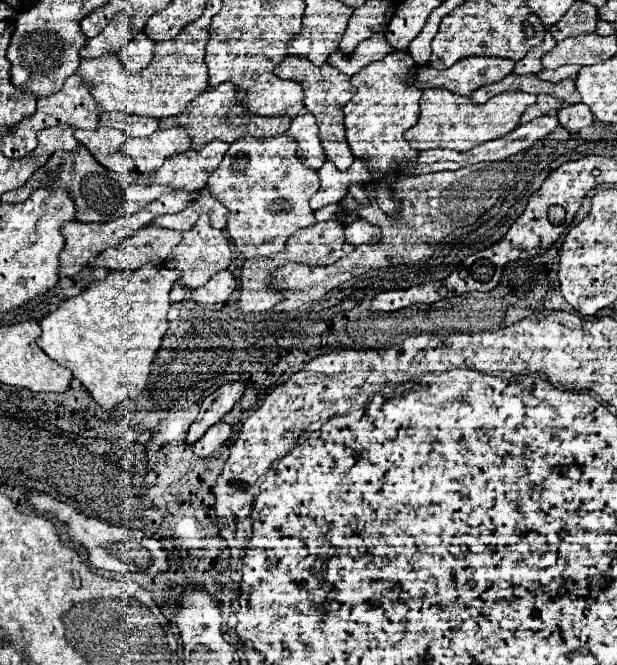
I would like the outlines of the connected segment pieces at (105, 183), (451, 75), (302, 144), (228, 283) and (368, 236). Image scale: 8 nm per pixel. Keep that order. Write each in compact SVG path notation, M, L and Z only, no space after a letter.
M212 141L203 146L199 150L189 150L181 155L173 155L171 159L167 157L161 165L161 169L153 171L153 173L141 173L141 171L133 171L127 175L115 173L105 169L103 165L97 163L95 157L91 157L89 149L85 149L81 143L75 151L55 151L49 161L45 163L45 167L37 169L33 173L33 177L19 187L17 191L7 191L5 195L1 195L3 203L15 205L15 203L23 203L33 191L37 189L63 189L71 195L71 199L75 201L75 211L77 211L77 221L85 221L85 223L103 223L103 221L111 221L117 217L125 217L125 215L133 215L137 211L141 211L147 203L159 199L165 193L173 193L173 191L197 191L203 189L207 185L207 177L211 173L211 169L215 169L221 161L221 157L227 153L230 144L223 141Z
M475 55L465 57L459 61L459 65L453 65L449 69L433 69L431 65L419 65L415 85L417 89L427 87L441 87L457 95L469 95L471 91L495 83L503 79L505 75L513 73L513 61L505 57L487 57L487 55Z
M301 113L291 121L291 127L287 131L289 137L297 143L297 155L303 161L303 165L311 169L319 169L325 161L325 153L319 141L319 129L315 123L315 117L311 113Z
M223 271L223 273L217 273L215 277L211 277L211 281L205 283L203 287L195 289L191 293L191 299L201 305L225 303L227 299L231 299L235 295L235 289L237 289L237 281L231 275L231 271Z
M357 219L349 225L345 225L345 241L349 245L361 245L361 243L377 243L381 239L381 229L377 225L367 223L365 219Z

